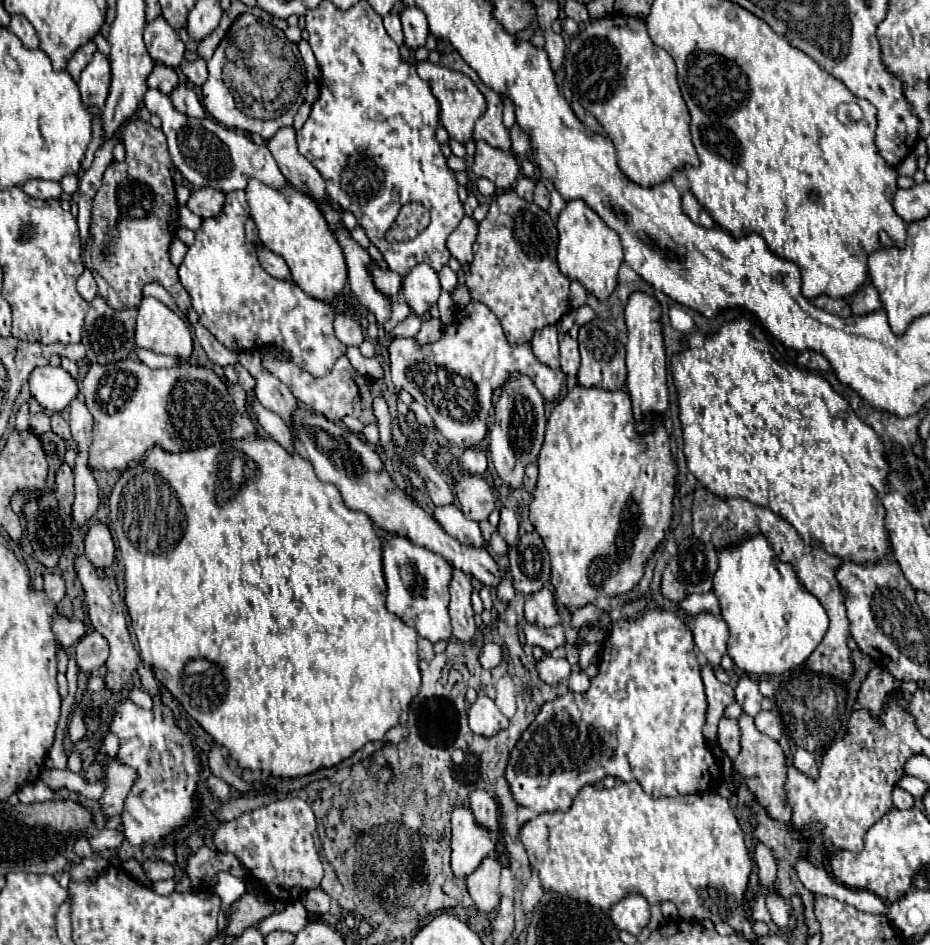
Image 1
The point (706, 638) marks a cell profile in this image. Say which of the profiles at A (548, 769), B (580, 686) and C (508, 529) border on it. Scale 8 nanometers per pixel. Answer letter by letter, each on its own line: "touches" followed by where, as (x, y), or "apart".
A: touches (694, 643)
B: apart
C: apart

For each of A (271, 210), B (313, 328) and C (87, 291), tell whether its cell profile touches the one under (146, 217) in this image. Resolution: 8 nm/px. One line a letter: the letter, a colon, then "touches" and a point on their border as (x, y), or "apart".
A: apart
B: touches (184, 288)
C: touches (92, 273)

